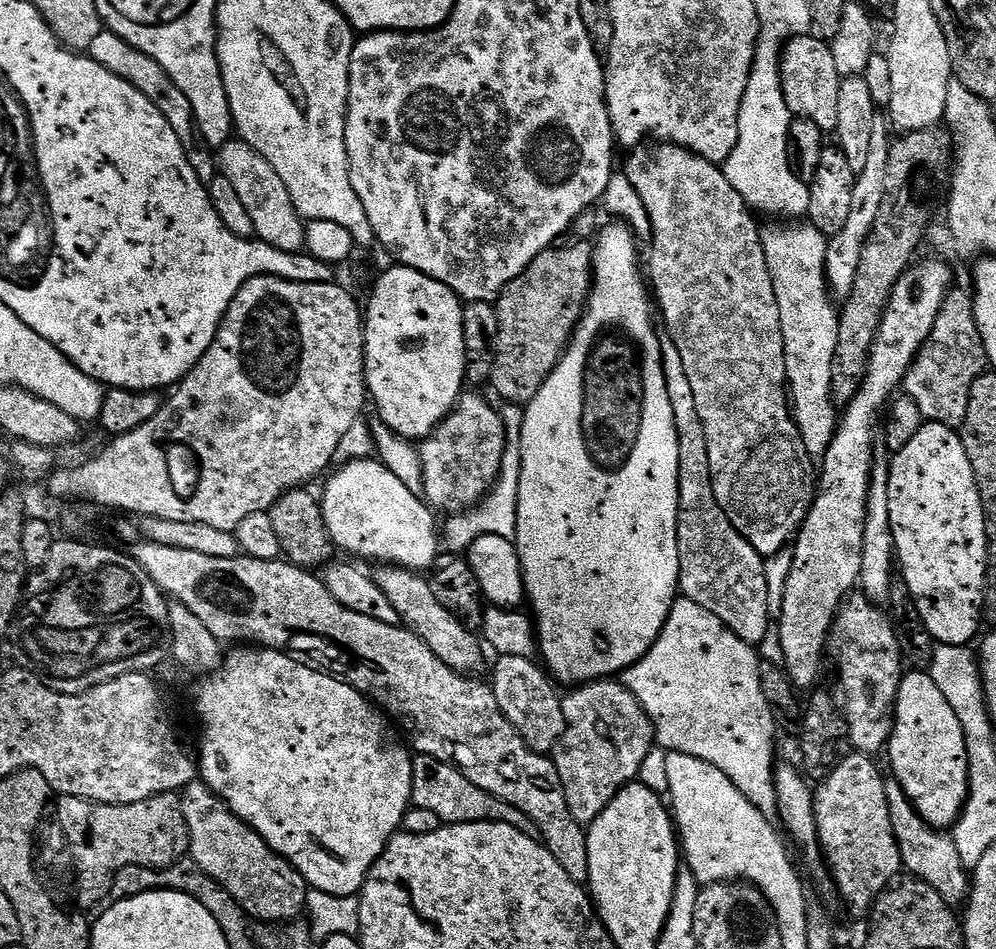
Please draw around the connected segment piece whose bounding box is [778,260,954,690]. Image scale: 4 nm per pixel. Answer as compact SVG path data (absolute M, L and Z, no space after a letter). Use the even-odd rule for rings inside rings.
M928 260L925 264L919 264L909 267L894 286L872 344L868 373L858 394L839 417L833 441L818 468L816 498L808 510L804 525L794 537L793 565L786 580L778 621L780 652L784 655L782 664L788 677L800 690L811 689L811 684L819 678L820 663L826 660L826 645L832 623L836 621L842 601L855 589L852 587L857 587L860 579L864 565L868 487L872 481L874 459L872 443L878 440L882 413L889 407L894 393L904 383L904 376L930 338L930 330L934 330L944 295L954 284L951 270L942 261Z

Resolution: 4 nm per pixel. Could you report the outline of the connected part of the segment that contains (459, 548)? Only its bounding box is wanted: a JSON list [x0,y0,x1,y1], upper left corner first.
[442,406,524,554]

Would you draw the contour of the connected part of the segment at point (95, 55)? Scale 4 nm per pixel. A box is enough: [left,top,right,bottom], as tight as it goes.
[86,30,218,186]

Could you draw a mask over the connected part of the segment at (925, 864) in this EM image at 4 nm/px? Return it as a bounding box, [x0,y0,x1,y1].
[885,778,970,906]

